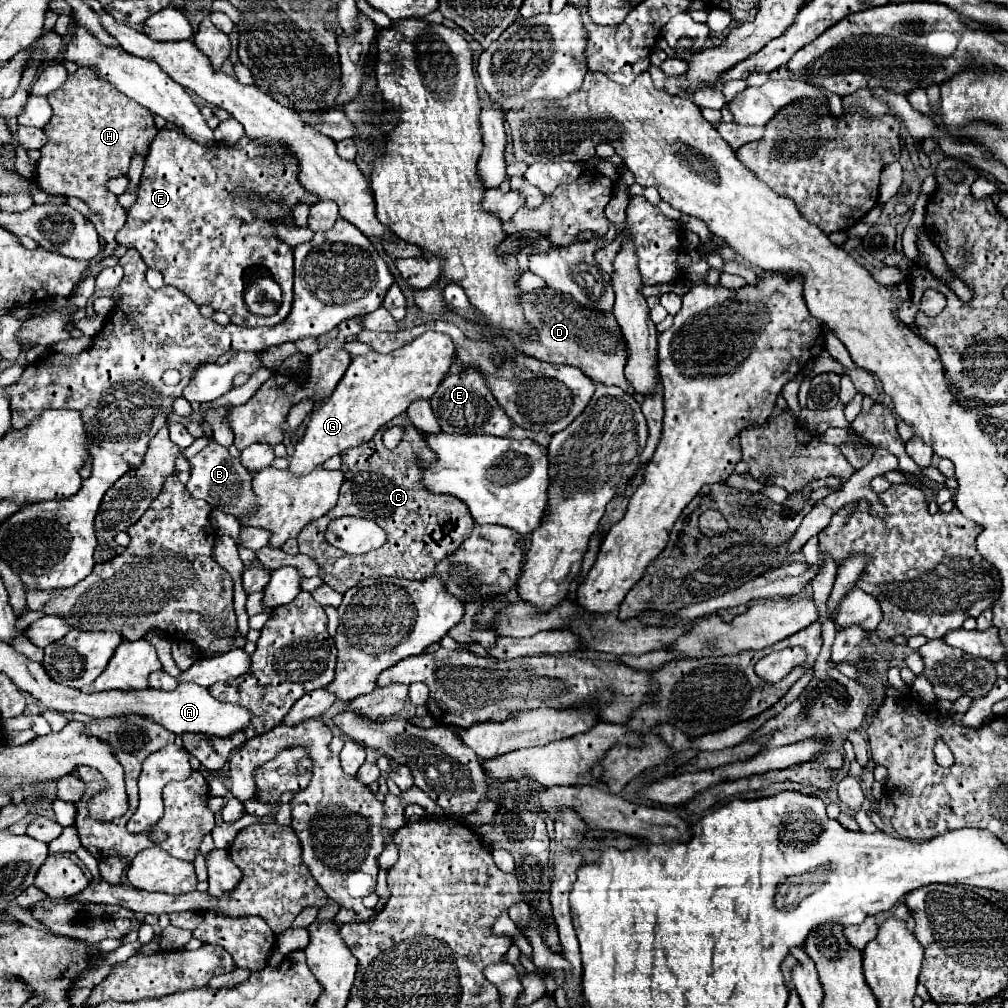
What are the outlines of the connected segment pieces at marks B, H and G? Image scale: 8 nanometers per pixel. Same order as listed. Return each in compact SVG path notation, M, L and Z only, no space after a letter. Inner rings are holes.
M210 443L206 449L196 453L190 459L190 481L186 483L186 489L196 499L208 501L212 507L230 513L230 515L244 515L254 511L254 491L252 491L252 475L242 467L240 459L232 457L226 447L218 443Z
M88 67L68 75L62 89L56 89L48 101L52 105L52 119L42 129L48 135L48 143L40 149L42 157L36 169L36 183L46 193L74 195L88 205L88 221L94 223L106 243L104 261L116 251L116 233L126 223L126 211L106 189L106 181L126 175L132 155L148 151L148 143L158 133L154 115L118 93L110 83L100 81Z
M426 331L406 347L388 355L370 351L368 355L352 359L338 389L334 389L334 393L312 411L304 437L296 443L294 453L290 455L288 471L298 477L306 475L326 459L340 455L344 449L370 441L382 425L404 413L414 399L430 399L448 373L452 359L452 339L436 331Z

